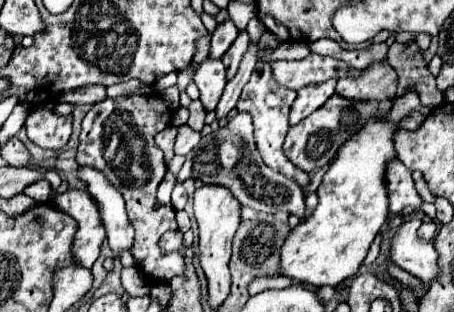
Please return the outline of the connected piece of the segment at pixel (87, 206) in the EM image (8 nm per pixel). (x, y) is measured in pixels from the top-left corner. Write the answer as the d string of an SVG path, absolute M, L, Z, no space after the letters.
M81 189L81 191L65 191L63 195L57 195L53 205L61 213L77 221L77 233L73 237L73 247L71 247L73 261L79 267L91 269L91 265L99 257L101 243L105 239L103 227L99 225L99 211L95 209L95 201L91 201L85 189Z

